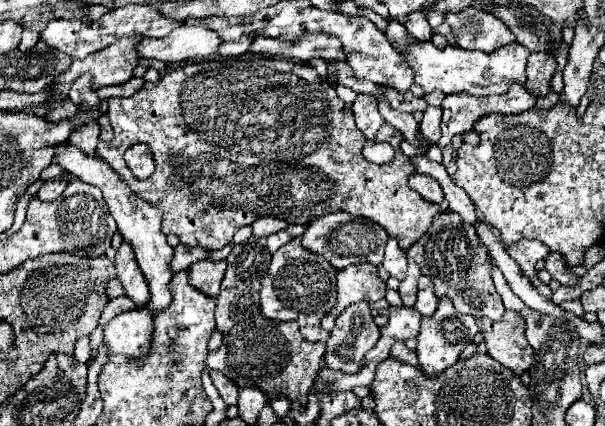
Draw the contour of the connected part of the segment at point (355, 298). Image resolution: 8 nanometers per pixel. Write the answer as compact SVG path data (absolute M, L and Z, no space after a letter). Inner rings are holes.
M353 264L337 274L337 306L333 312L323 318L323 326L327 330L333 328L335 316L341 314L351 302L375 302L385 298L387 284L379 278L379 272L371 264Z

